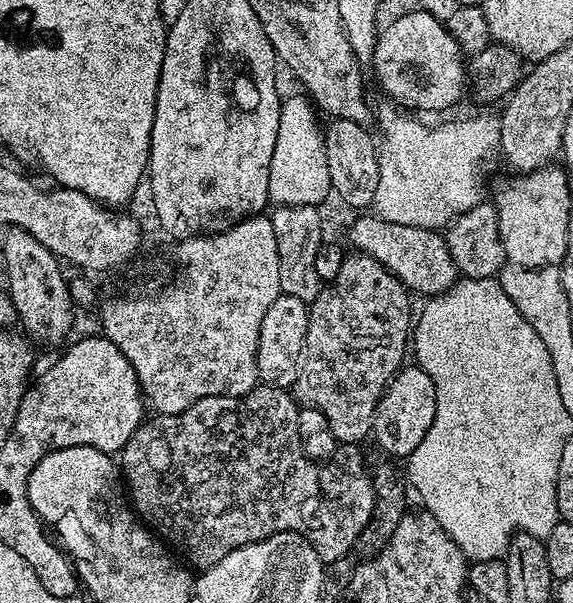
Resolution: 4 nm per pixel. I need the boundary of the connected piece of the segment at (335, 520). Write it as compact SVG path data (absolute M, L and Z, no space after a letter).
M256 385L248 395L242 397L234 395L205 397L201 401L189 405L189 409L185 409L181 413L173 413L172 415L156 414L155 419L148 418L140 423L138 429L133 433L133 437L129 437L129 441L123 446L121 452L121 458L123 458L123 463L121 459L121 475L125 480L130 502L133 504L140 520L156 536L166 540L192 568L206 569L212 567L217 565L217 561L221 561L221 557L233 553L233 549L241 549L250 543L267 539L273 533L285 533L286 531L297 531L300 535L306 535L308 541L313 545L313 549L317 549L317 553L323 558L324 564L331 565L331 563L337 562L338 559L345 558L350 553L351 546L355 547L360 542L363 530L370 523L371 514L374 512L376 494L369 478L369 463L368 460L363 460L363 455L359 452L360 448L356 444L348 442L344 442L336 450L333 461L324 462L322 466L318 462L308 459L305 449L301 449L301 437L299 436L300 410L300 404L290 390L281 387Z

